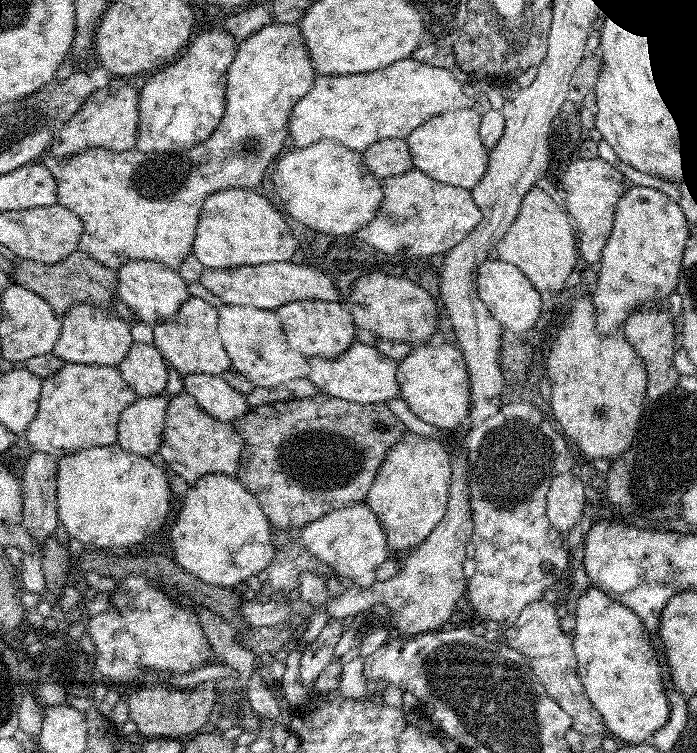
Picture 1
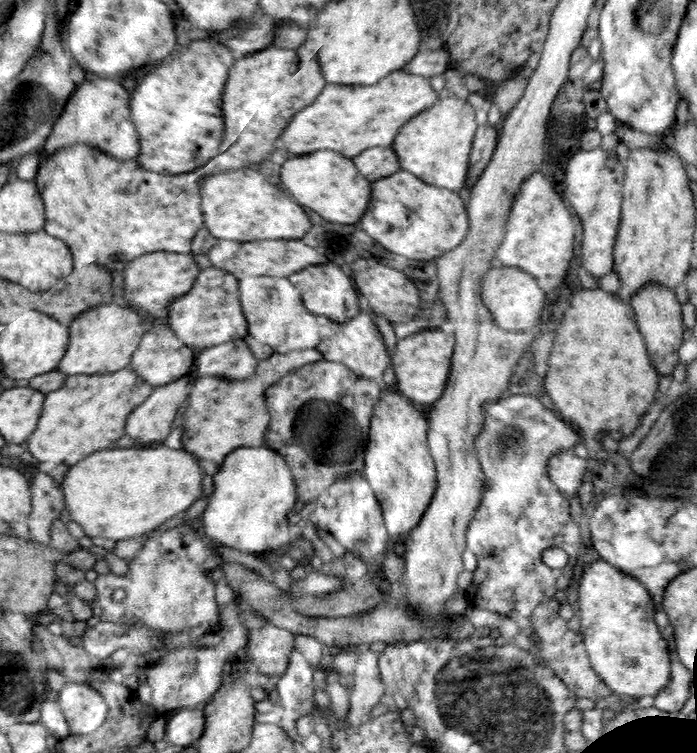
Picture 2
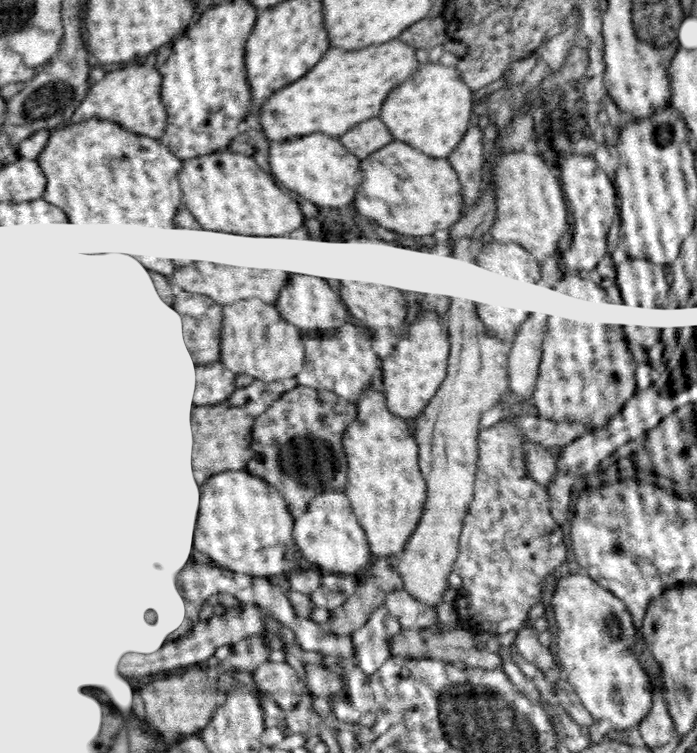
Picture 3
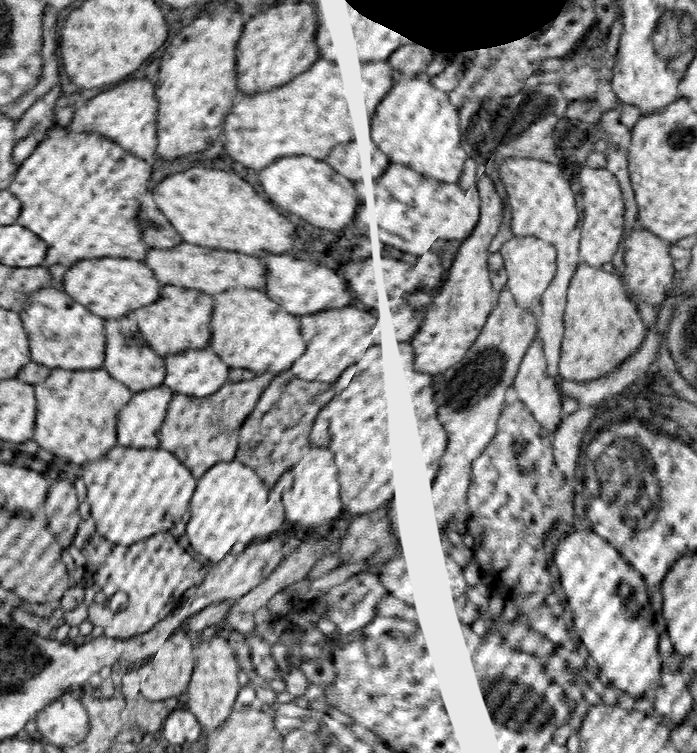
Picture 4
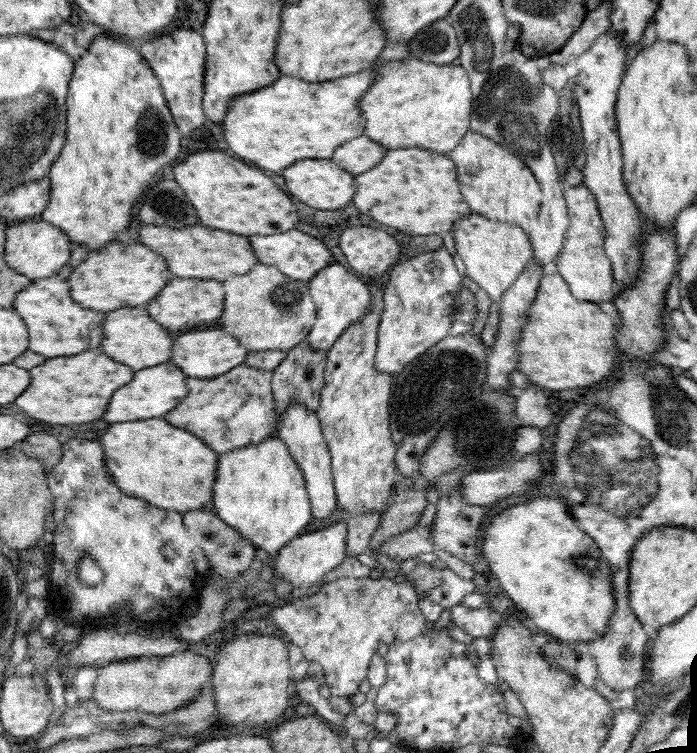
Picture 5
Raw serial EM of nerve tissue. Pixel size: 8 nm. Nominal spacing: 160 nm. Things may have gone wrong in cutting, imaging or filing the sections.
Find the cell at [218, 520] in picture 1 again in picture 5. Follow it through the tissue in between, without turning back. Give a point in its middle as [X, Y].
[261, 492]

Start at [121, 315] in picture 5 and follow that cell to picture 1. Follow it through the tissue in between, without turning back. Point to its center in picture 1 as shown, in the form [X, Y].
[147, 371]

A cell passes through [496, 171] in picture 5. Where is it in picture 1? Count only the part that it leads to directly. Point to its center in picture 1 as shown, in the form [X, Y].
[541, 243]

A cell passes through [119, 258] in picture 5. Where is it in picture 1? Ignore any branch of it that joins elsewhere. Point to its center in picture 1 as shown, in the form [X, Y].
[148, 291]

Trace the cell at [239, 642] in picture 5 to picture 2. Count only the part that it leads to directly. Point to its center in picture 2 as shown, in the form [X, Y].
[229, 718]

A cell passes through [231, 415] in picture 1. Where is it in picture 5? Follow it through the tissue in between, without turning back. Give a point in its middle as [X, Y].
[203, 352]

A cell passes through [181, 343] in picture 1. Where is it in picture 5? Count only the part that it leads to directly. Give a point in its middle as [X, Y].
[191, 305]

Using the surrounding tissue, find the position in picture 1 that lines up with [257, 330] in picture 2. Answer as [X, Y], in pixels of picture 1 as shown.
[234, 359]

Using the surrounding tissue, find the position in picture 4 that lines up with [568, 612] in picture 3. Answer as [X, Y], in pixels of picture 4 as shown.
[590, 586]

